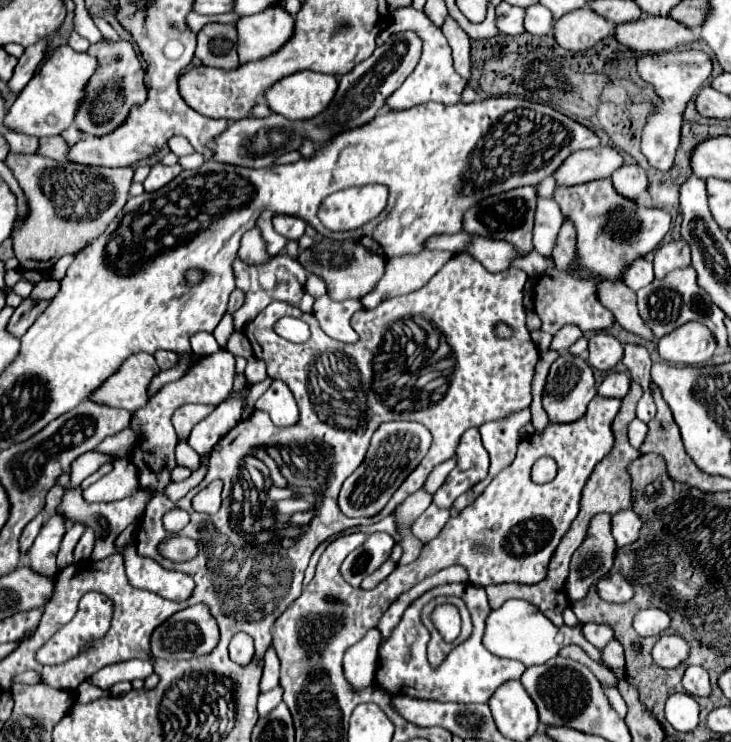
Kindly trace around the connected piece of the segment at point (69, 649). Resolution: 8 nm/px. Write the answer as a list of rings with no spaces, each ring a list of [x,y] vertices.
[[[89,593],[81,599],[81,609],[75,619],[67,623],[47,645],[37,651],[37,659],[43,665],[57,665],[75,657],[83,643],[99,639],[107,633],[111,619],[111,601],[105,595]]]

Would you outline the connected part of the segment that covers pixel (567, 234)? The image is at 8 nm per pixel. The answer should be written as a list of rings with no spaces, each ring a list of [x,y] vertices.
[[[565,217],[565,221],[559,229],[551,259],[555,261],[557,269],[565,269],[567,265],[571,265],[575,261],[575,227],[569,217]]]

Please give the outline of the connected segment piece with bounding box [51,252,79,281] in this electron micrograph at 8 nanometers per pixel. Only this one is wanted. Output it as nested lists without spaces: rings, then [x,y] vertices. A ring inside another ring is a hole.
[[[79,252],[73,254],[73,255],[65,255],[57,261],[57,263],[54,265],[53,269],[51,270],[51,276],[58,280],[61,281],[63,277],[65,276],[65,273],[71,265],[71,263],[75,260],[75,257],[79,254]]]

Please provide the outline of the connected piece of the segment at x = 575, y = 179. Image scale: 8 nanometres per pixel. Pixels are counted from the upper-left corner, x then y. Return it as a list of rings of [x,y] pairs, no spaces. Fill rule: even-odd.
[[[613,147],[581,149],[571,153],[563,165],[553,173],[559,187],[571,187],[595,179],[611,177],[611,173],[623,165],[623,157]]]

